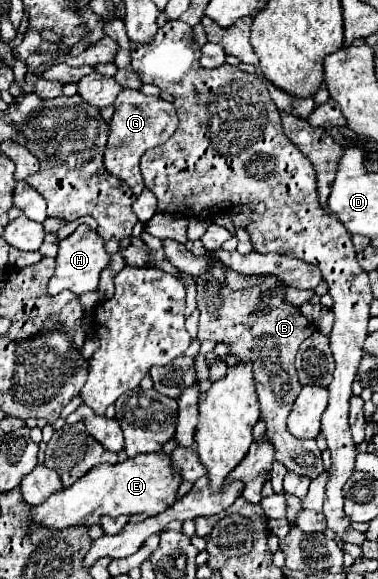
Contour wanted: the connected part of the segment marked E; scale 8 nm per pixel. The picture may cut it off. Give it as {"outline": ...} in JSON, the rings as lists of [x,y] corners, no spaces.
{"outline":[[[163,452],[141,454],[139,458],[127,458],[119,464],[91,468],[73,486],[63,488],[59,494],[47,498],[47,502],[33,506],[31,516],[35,518],[35,522],[43,526],[55,526],[57,530],[65,530],[69,526],[93,526],[99,522],[99,516],[103,514],[115,518],[123,514],[155,516],[175,504],[179,484],[181,474],[173,468],[171,456]]]}

